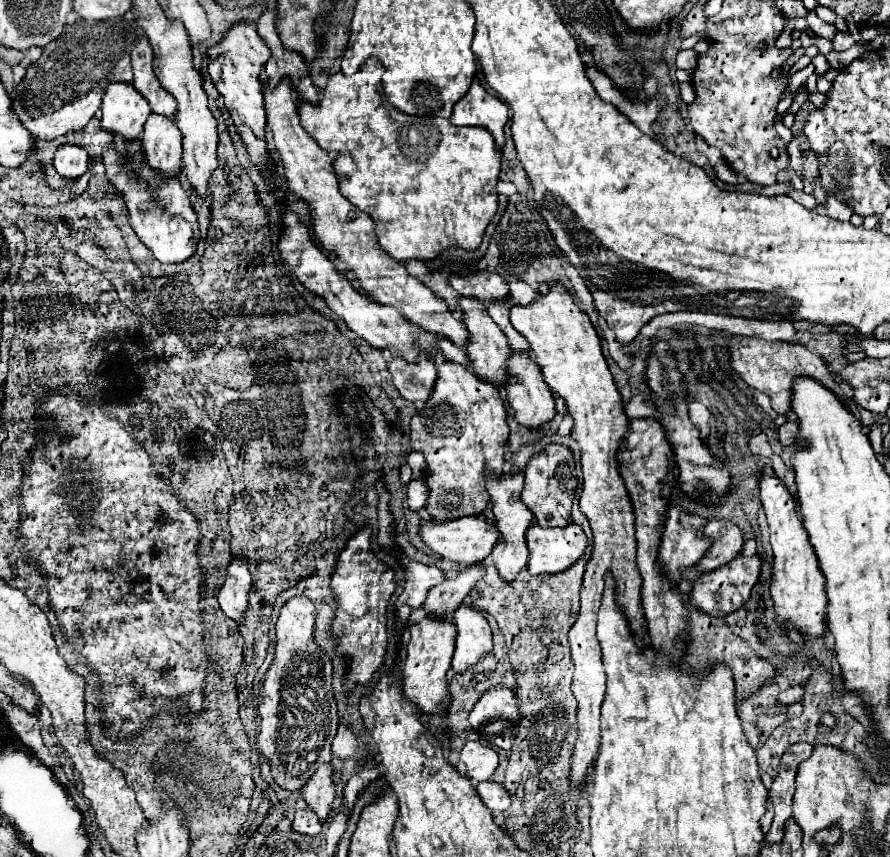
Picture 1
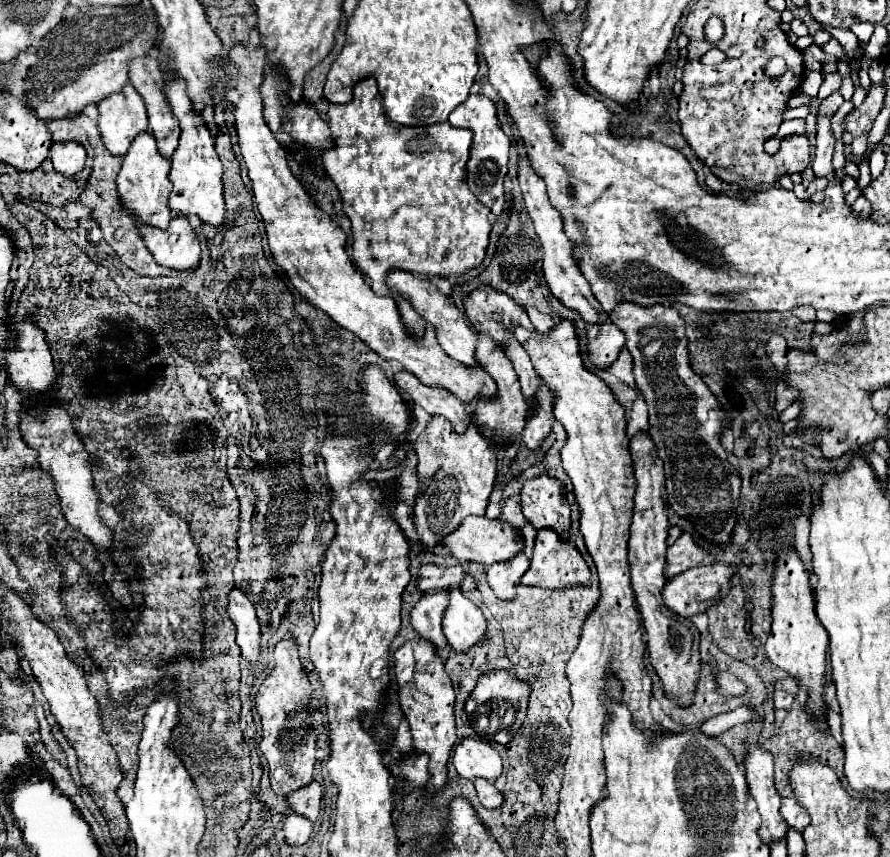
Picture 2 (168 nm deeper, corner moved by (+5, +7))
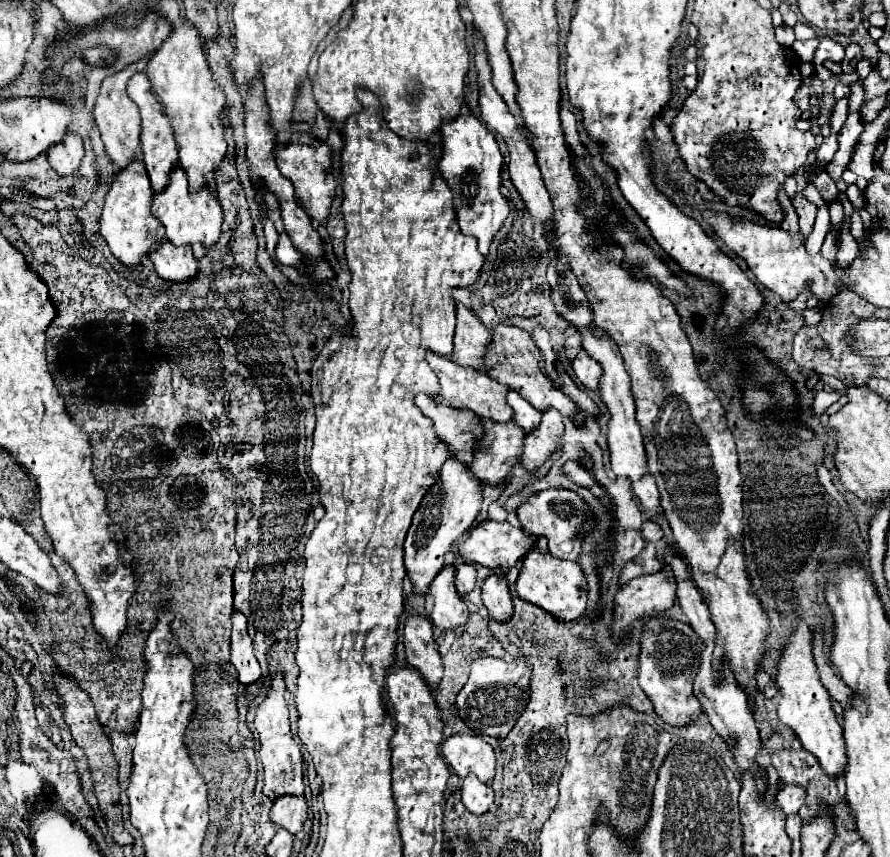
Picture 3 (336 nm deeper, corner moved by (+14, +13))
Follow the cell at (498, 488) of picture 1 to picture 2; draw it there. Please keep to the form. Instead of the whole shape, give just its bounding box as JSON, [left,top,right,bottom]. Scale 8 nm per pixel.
[487,553,529,599]

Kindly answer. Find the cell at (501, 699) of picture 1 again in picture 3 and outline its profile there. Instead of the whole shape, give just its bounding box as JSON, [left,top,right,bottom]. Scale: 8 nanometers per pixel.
[456,657,532,739]

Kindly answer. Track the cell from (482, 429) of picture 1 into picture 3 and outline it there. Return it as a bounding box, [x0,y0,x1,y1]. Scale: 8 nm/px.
[404,459,482,595]

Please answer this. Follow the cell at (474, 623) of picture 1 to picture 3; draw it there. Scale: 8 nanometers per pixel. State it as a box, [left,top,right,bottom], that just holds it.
[430,563,468,629]

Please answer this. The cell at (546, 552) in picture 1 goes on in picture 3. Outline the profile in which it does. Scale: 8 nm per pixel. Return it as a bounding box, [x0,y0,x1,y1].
[516,539,588,621]

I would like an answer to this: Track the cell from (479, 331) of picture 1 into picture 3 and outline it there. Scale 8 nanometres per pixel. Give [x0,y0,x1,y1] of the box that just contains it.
[470,419,524,485]

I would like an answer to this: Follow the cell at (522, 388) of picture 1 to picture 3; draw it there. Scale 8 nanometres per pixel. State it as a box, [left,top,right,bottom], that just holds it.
[522,409,564,471]

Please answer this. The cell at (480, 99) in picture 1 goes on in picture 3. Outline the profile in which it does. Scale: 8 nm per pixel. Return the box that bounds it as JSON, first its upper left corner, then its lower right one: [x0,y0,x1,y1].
[436,109,510,261]

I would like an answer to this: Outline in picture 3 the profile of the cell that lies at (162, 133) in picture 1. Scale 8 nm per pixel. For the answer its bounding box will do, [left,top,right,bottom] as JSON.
[100,159,164,267]

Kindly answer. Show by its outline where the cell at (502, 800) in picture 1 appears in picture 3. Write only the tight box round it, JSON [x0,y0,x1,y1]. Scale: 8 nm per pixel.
[462,775,494,815]

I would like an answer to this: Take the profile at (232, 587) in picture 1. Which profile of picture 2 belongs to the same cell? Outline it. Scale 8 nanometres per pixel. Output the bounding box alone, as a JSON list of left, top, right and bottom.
[227,587,261,663]

